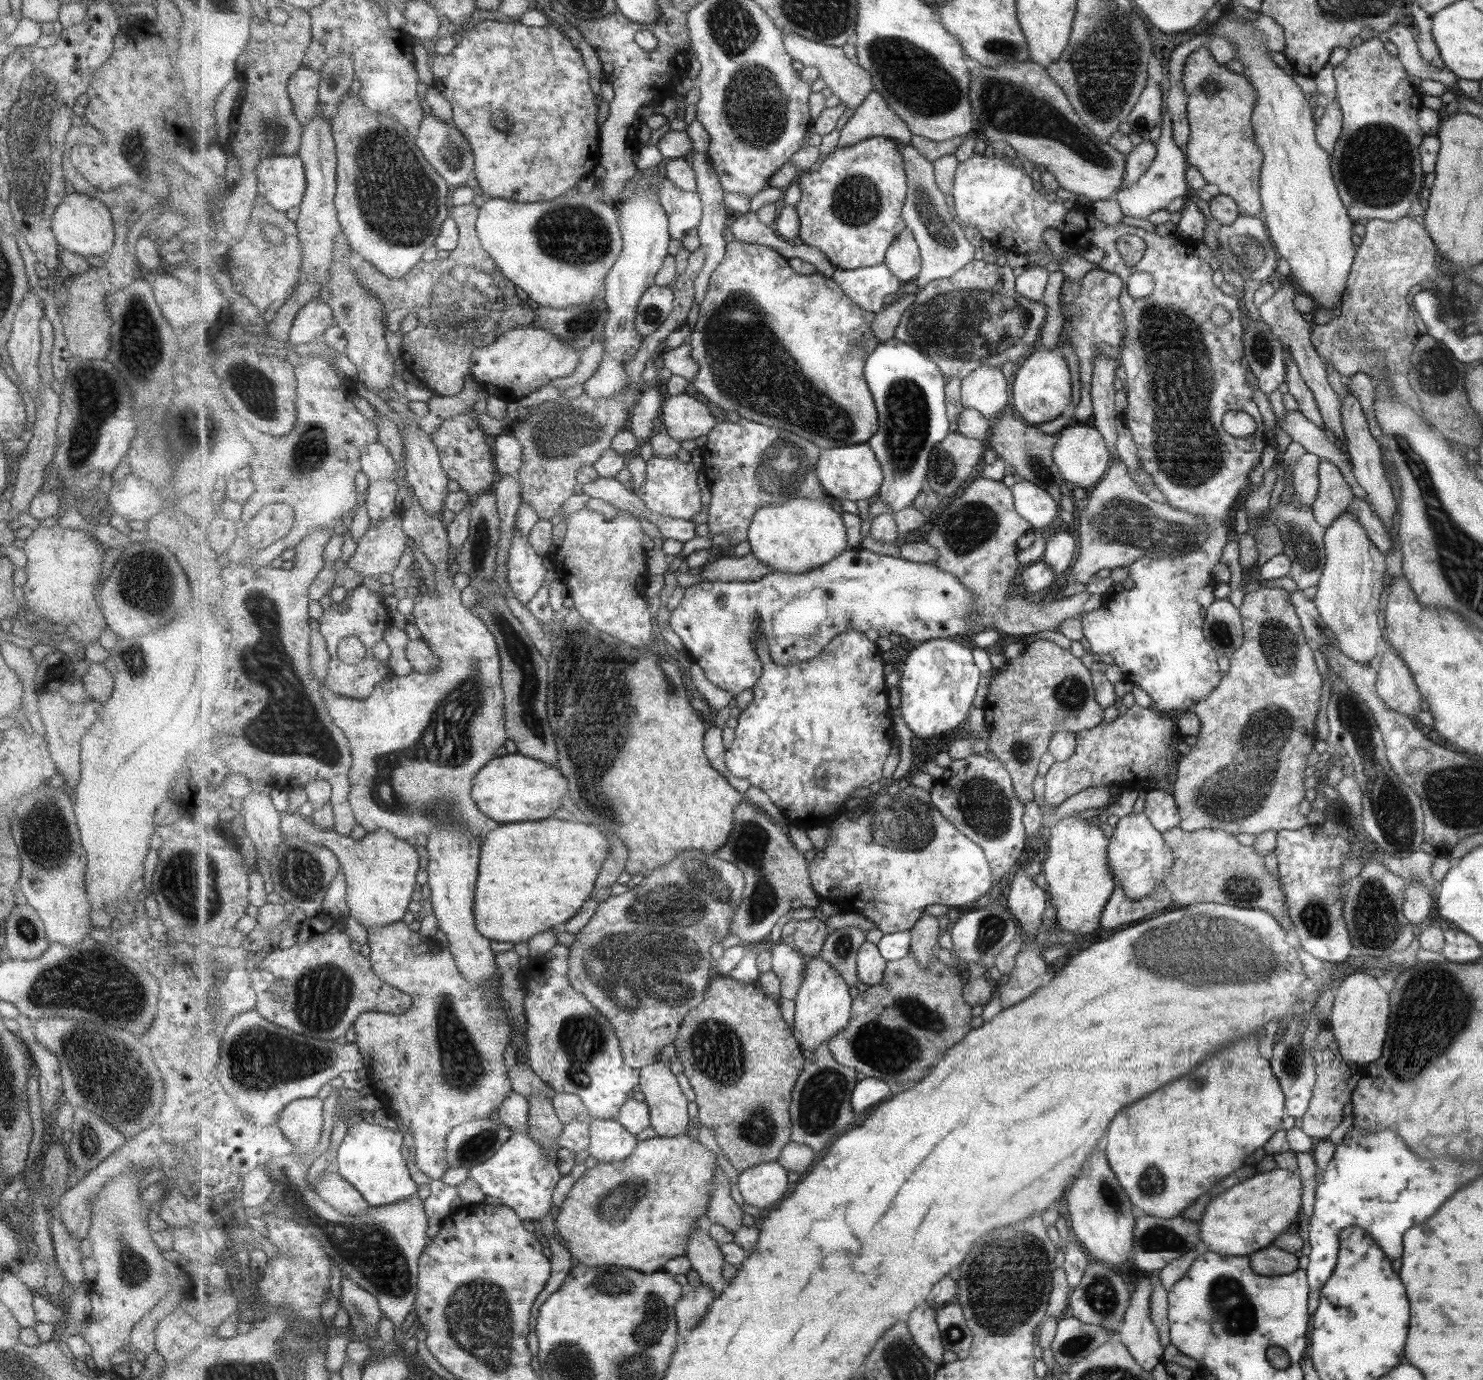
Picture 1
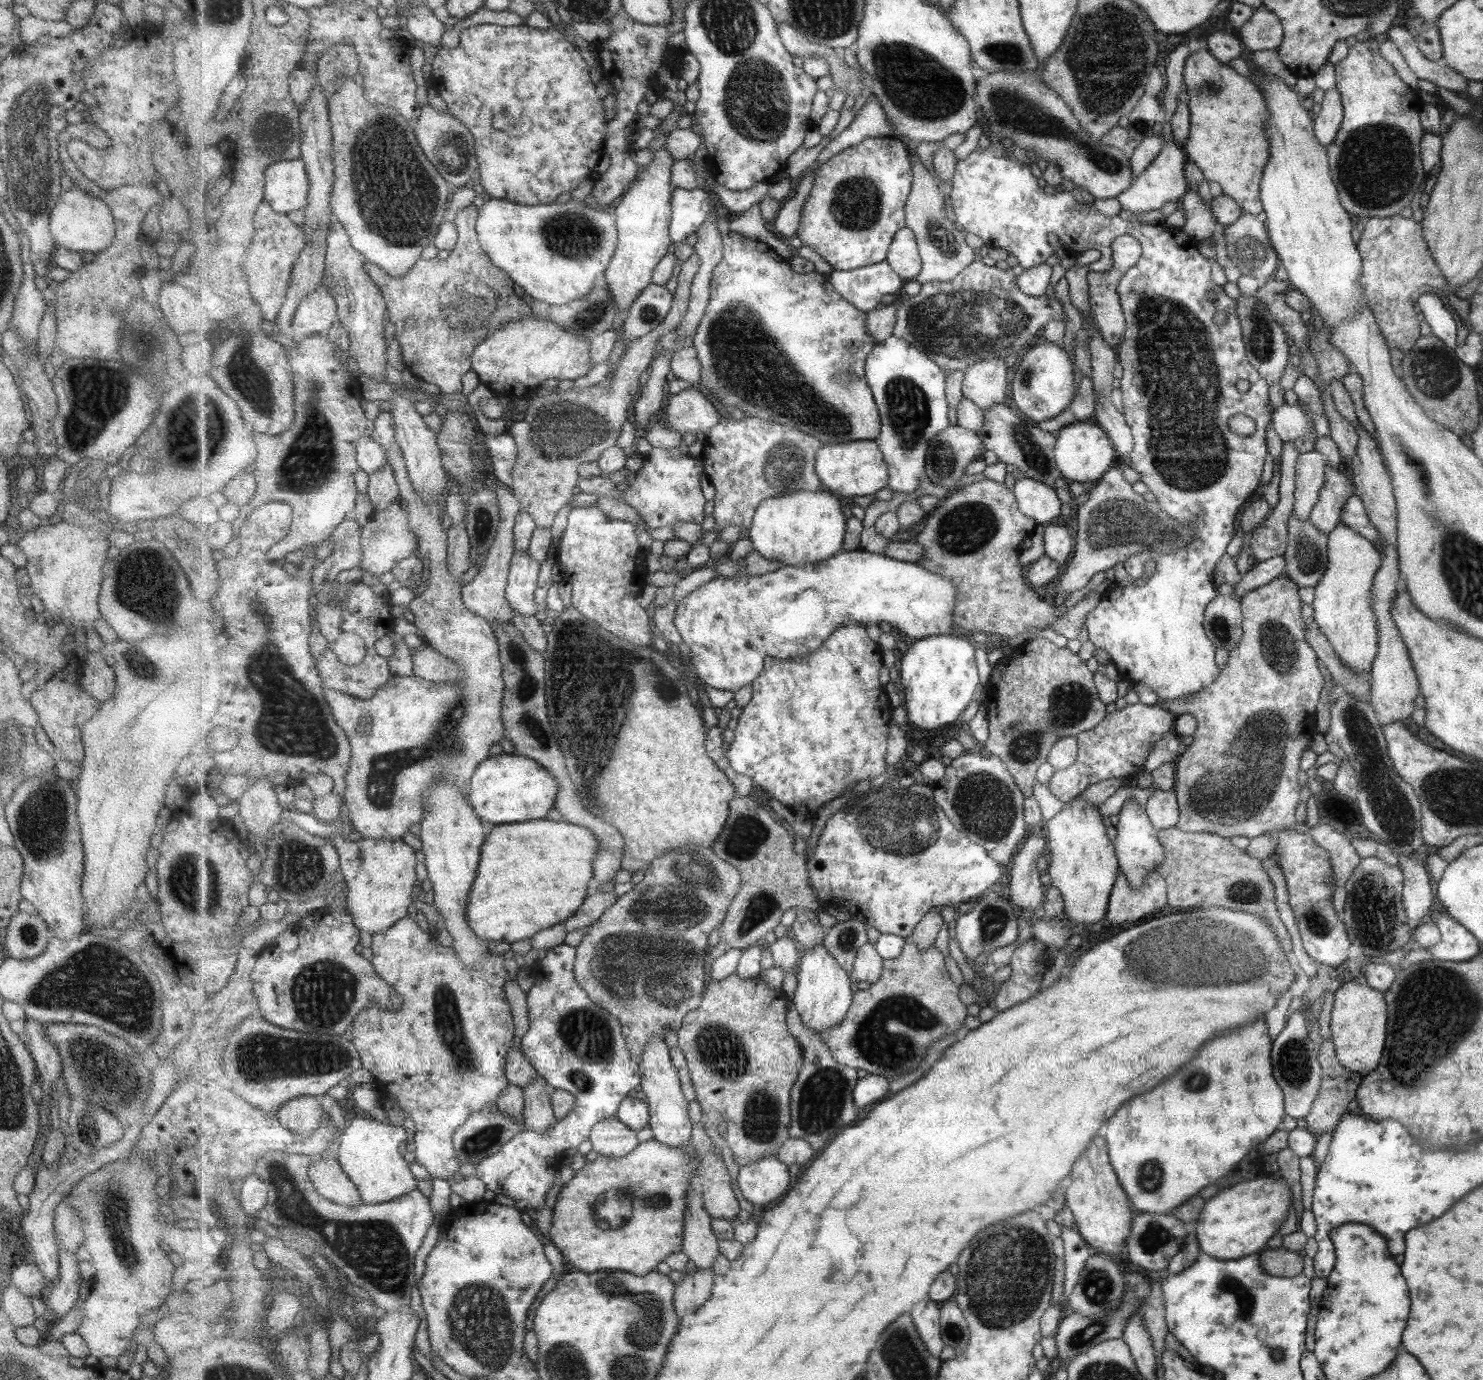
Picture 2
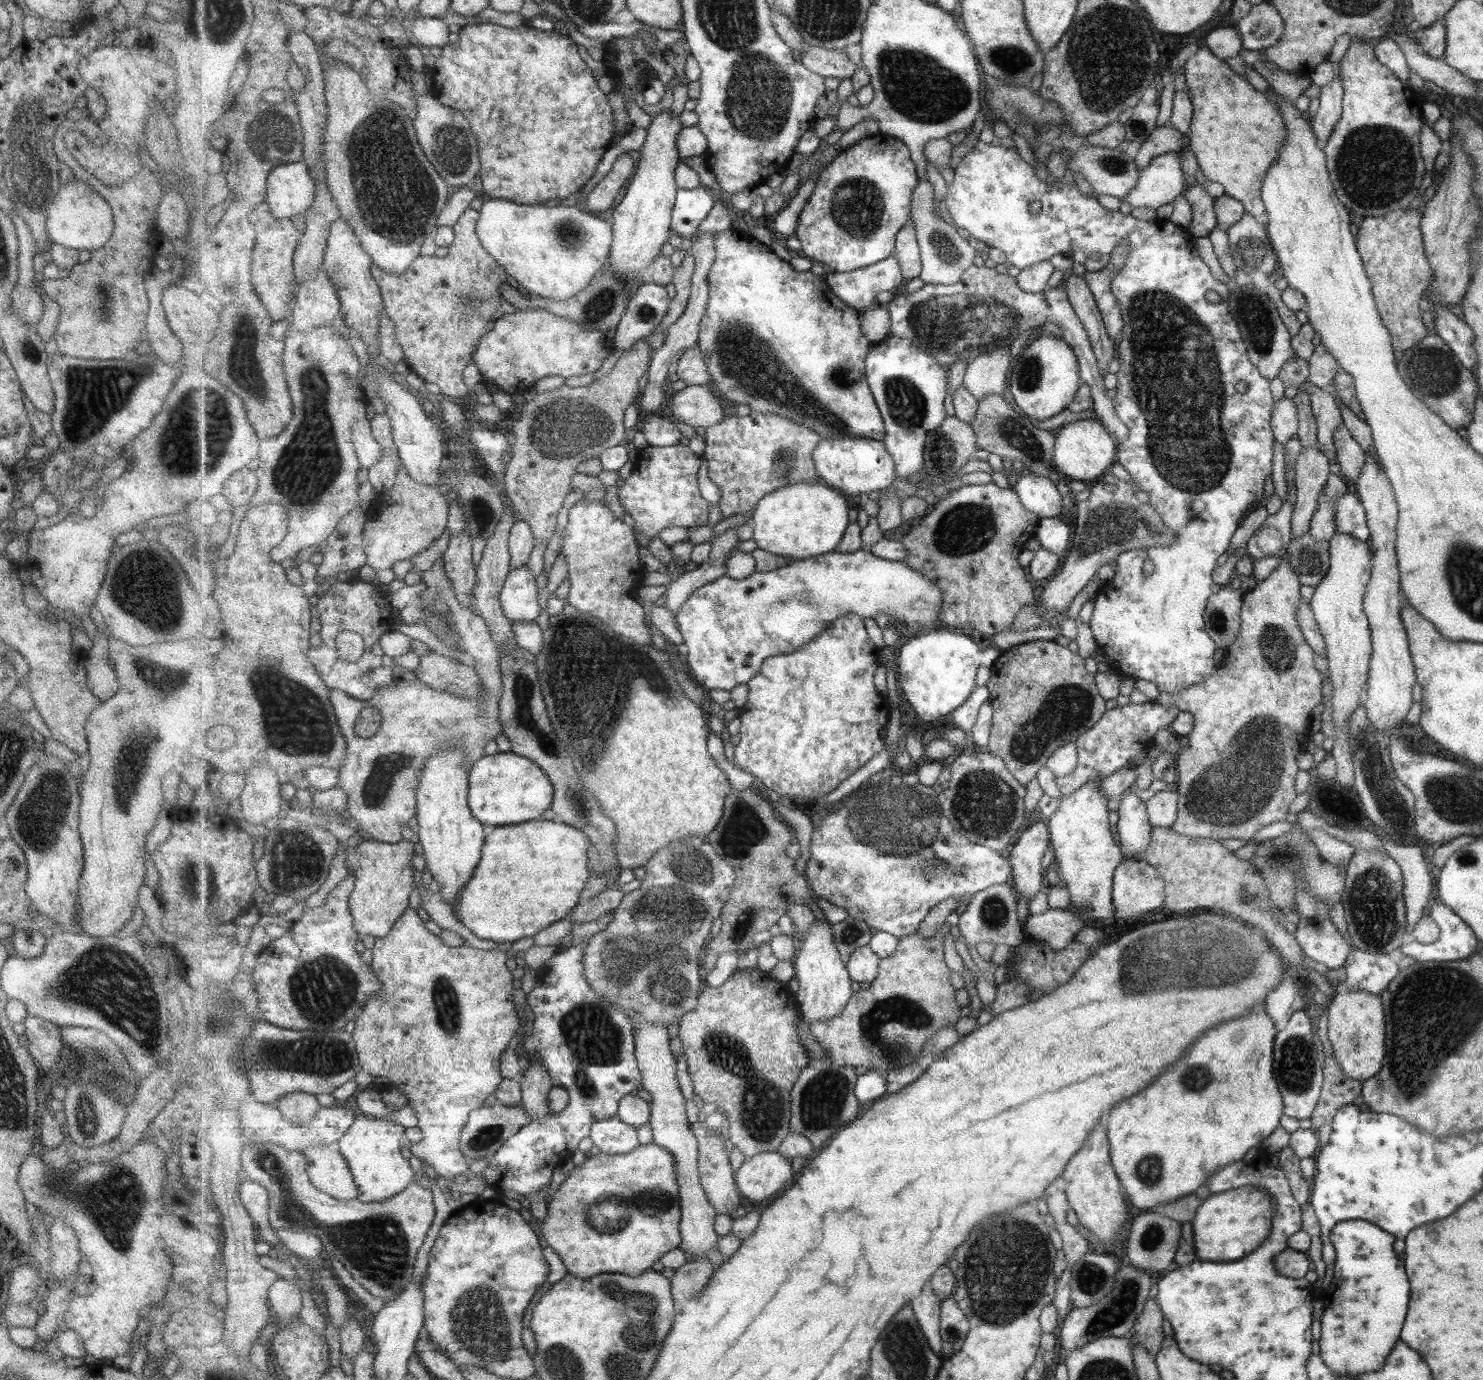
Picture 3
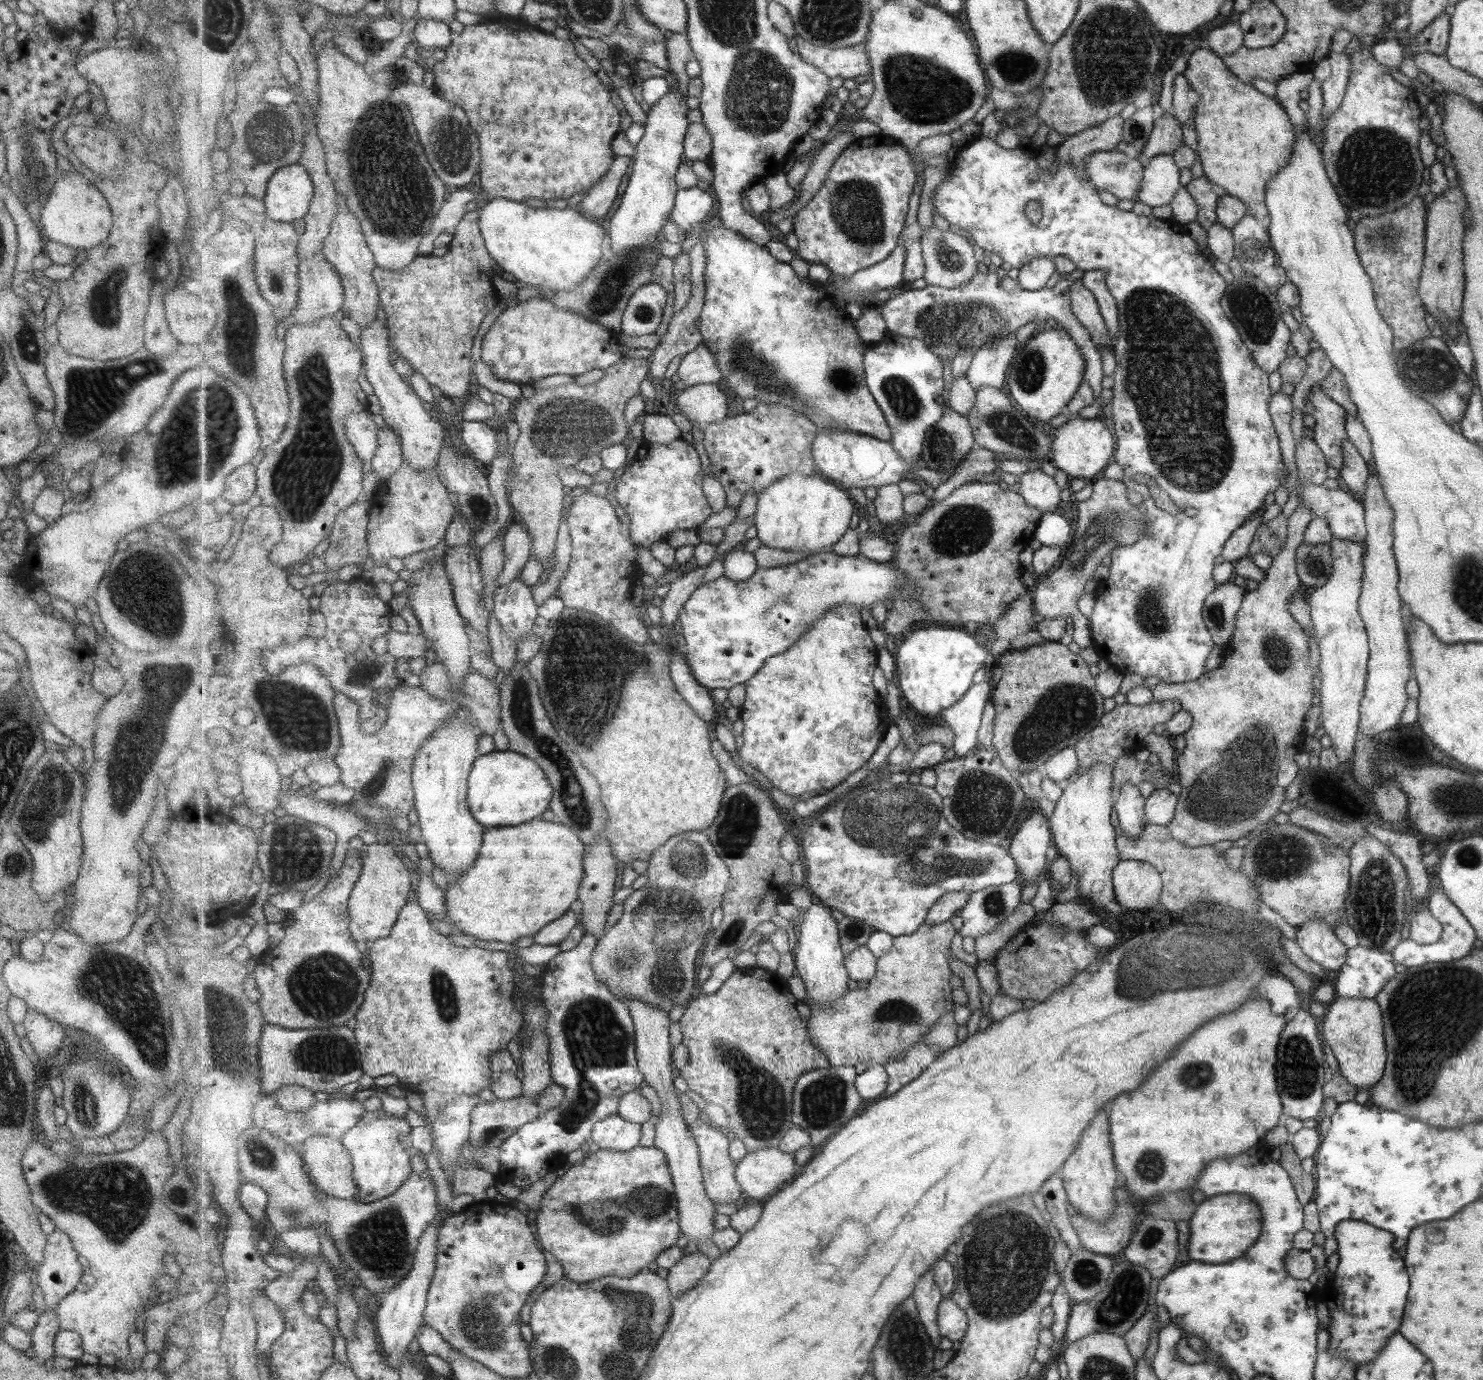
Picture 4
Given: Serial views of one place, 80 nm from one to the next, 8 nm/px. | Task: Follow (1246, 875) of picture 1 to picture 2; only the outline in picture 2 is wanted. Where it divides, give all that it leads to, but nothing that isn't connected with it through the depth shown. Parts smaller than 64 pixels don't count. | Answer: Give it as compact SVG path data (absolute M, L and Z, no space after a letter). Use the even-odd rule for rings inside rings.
M1171 827L1157 830L1157 838L1164 846L1165 858L1155 872L1166 882L1166 904L1173 908L1221 907L1259 915L1290 953L1289 942L1284 938L1286 931L1279 920L1275 907L1273 885L1261 867L1262 861L1248 855L1244 849L1232 845L1228 838L1208 832L1182 831Z

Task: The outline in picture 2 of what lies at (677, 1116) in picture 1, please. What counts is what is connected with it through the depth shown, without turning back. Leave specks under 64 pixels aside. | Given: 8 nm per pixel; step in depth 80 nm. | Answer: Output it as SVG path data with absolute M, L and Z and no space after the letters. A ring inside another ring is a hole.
M656 1036L647 1043L647 1050L640 1061L640 1069L643 1078L639 1089L646 1095L646 1102L650 1107L650 1126L654 1133L653 1138L676 1147L687 1148L692 1145L694 1122L691 1122L689 1118L689 1100L683 1094L679 1070L673 1066L669 1046L665 1044L662 1036Z

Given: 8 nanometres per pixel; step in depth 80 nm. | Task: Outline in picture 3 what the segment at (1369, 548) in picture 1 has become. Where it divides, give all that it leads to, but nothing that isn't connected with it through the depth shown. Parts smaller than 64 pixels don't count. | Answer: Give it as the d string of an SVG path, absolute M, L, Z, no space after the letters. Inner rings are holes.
M1343 531L1333 534L1328 541L1328 573L1319 584L1314 586L1309 607L1317 623L1319 632L1325 641L1326 660L1333 692L1331 693L1331 718L1335 725L1331 756L1336 764L1334 779L1339 786L1351 788L1354 781L1354 769L1346 741L1346 718L1358 705L1357 697L1361 684L1368 678L1369 661L1372 658L1372 635L1368 618L1363 610L1364 594L1370 581L1373 554L1367 544L1349 536Z

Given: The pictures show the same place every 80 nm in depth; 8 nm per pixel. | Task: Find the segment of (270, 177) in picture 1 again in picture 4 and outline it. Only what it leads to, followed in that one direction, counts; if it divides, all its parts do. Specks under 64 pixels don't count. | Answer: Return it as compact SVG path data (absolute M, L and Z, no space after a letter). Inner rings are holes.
M302 164L280 168L269 183L266 204L269 218L291 223L305 218L309 212L316 186L310 172Z

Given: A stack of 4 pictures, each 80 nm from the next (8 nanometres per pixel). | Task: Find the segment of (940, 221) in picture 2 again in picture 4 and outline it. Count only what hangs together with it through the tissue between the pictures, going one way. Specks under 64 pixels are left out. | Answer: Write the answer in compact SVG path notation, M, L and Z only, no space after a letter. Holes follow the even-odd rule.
M937 226L932 227L922 234L923 258L926 264L924 280L929 285L942 287L958 287L967 285L977 274L979 266L979 250L974 247L972 240L966 233L955 228L941 230Z

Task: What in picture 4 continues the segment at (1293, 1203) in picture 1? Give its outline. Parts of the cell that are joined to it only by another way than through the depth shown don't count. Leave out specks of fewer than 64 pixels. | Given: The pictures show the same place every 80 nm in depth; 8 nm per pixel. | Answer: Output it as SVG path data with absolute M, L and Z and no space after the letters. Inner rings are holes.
M1229 1193L1225 1196L1207 1198L1197 1205L1193 1218L1189 1220L1191 1230L1187 1245L1189 1260L1207 1264L1225 1264L1243 1257L1260 1236L1261 1217L1260 1207L1251 1197L1244 1194Z

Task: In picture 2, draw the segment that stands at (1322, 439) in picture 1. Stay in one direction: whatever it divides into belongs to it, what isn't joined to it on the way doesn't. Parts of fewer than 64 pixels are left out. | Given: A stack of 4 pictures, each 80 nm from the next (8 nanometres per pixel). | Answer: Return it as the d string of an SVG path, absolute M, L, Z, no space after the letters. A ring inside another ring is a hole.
M1283 403L1274 407L1273 429L1283 443L1292 441L1310 432L1310 420L1298 405Z

